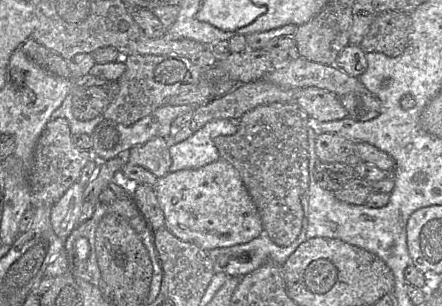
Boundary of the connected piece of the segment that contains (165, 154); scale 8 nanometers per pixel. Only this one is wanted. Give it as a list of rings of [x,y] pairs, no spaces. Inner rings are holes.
[[[156,137],[137,145],[129,150],[127,164],[144,167],[157,178],[164,177],[170,172],[172,163],[170,143],[168,138]]]

